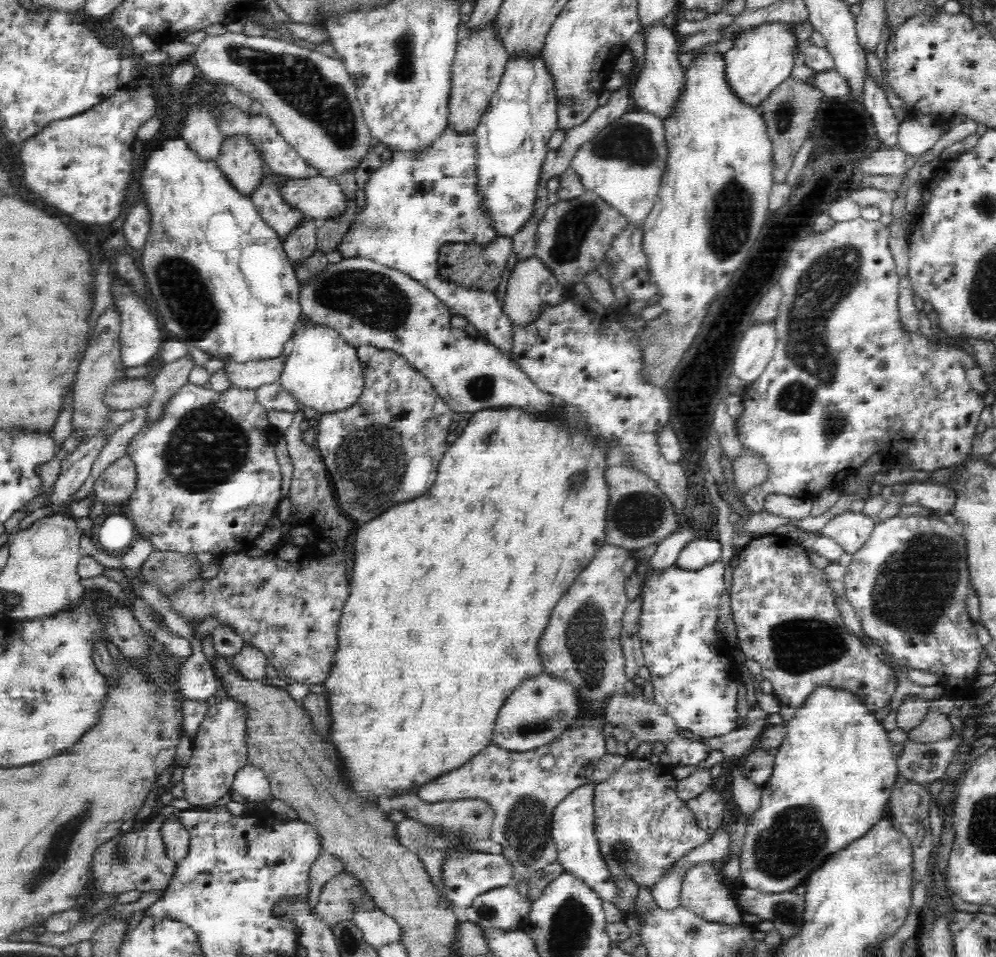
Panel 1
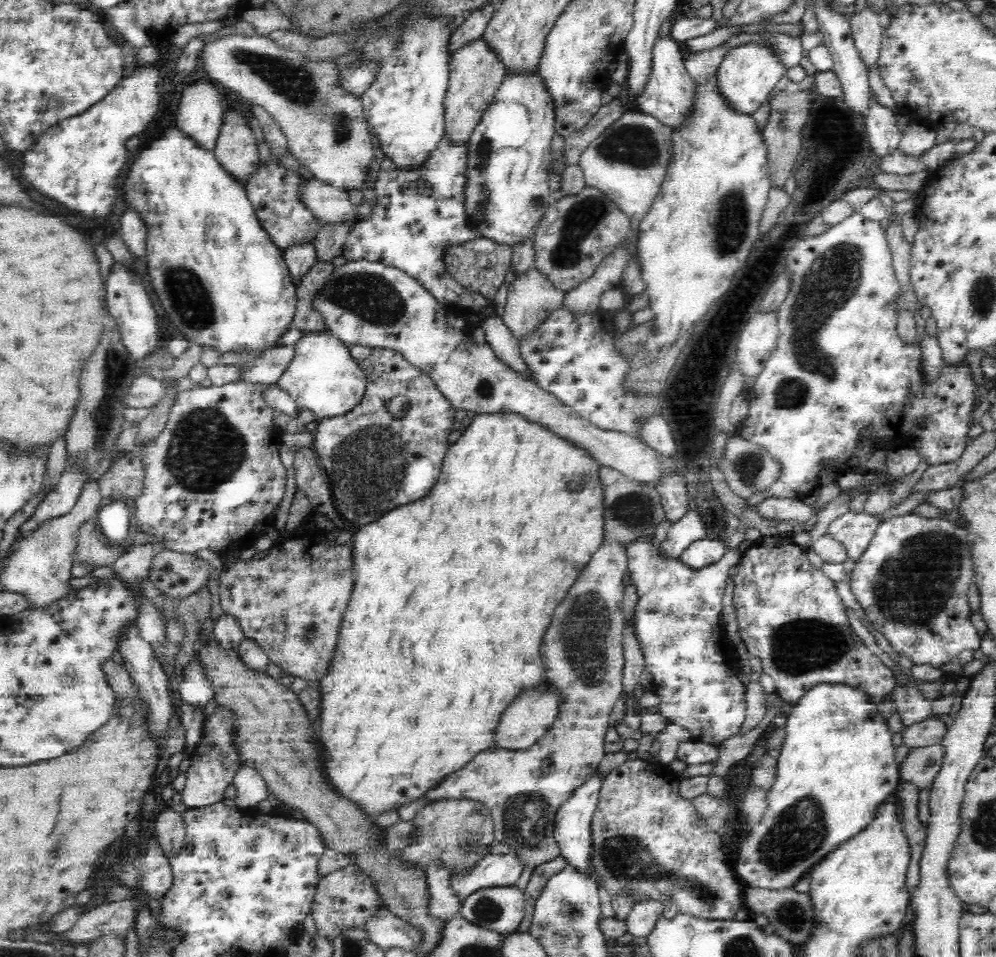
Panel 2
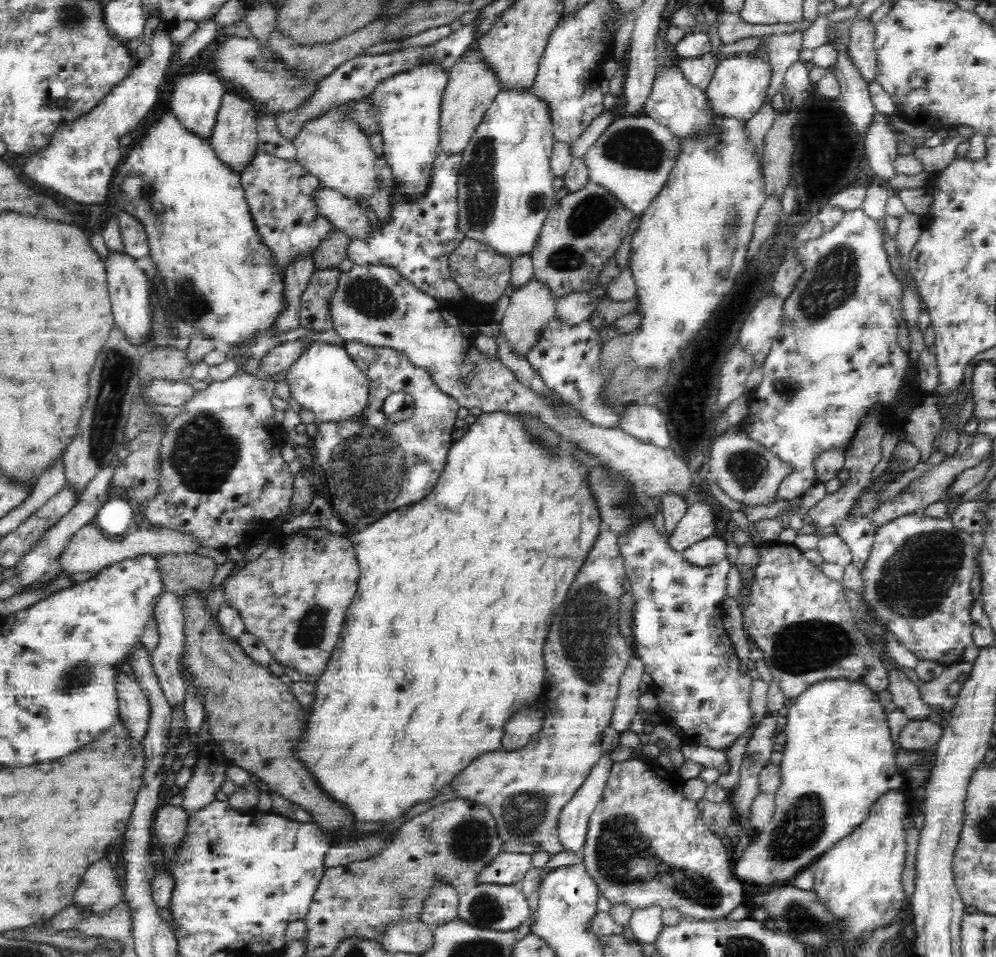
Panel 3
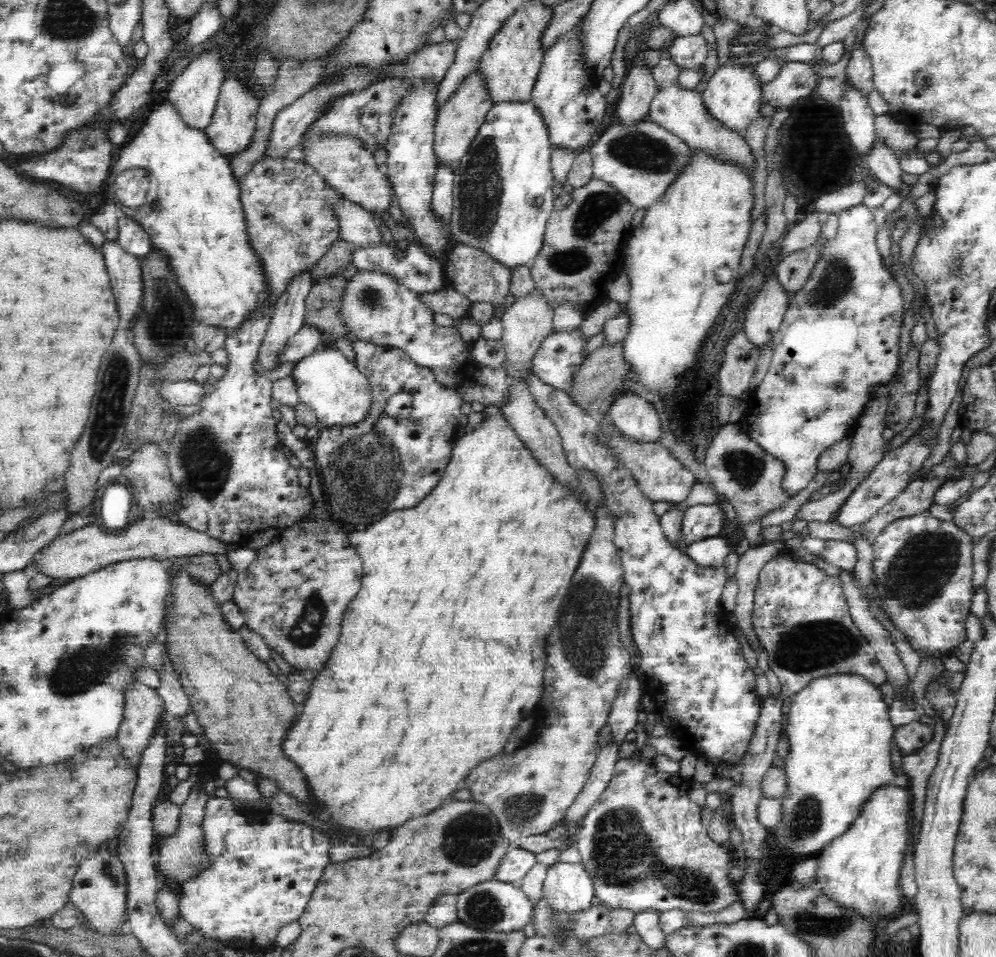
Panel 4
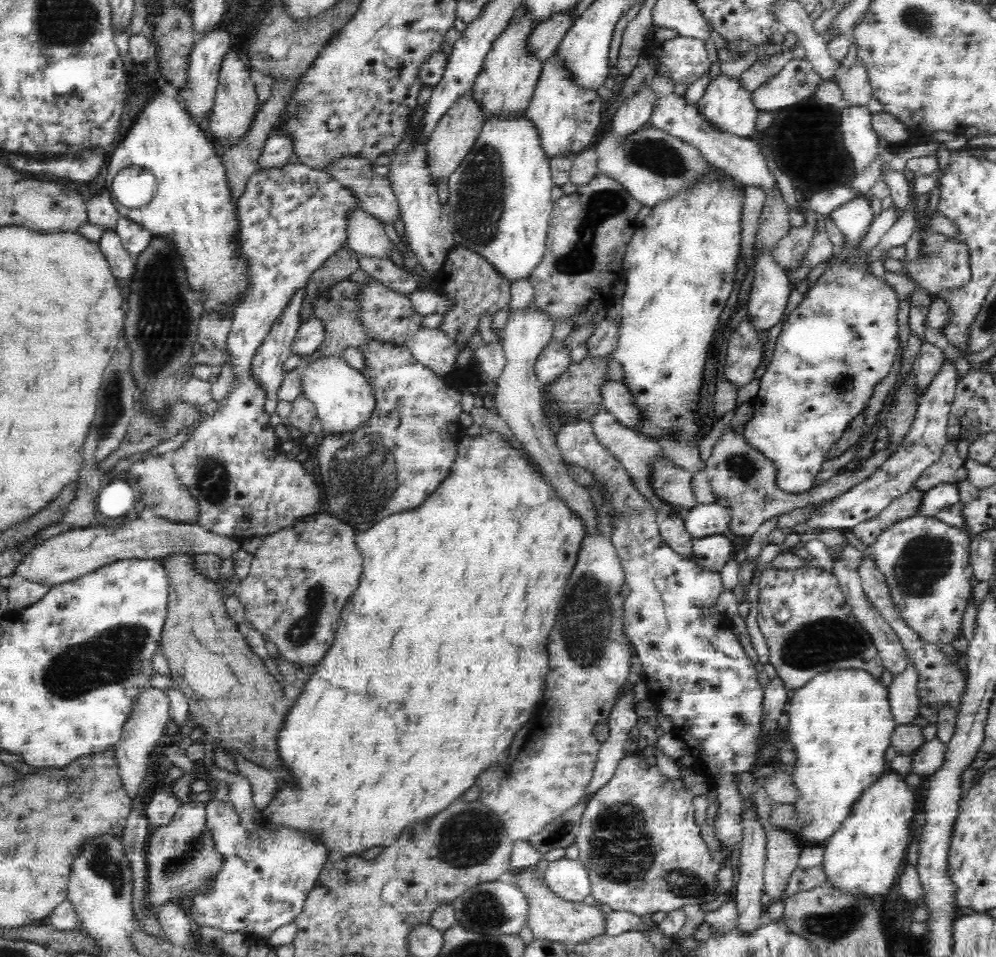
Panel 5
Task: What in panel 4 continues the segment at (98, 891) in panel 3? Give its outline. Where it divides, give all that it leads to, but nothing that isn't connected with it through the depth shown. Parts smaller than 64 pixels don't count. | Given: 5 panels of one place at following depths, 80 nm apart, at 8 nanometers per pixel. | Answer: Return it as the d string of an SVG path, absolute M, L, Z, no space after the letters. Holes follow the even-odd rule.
M108 842L98 848L98 854L92 854L84 860L74 874L74 886L70 890L69 900L82 912L87 926L100 933L114 933L121 920L126 917L126 875L119 855L108 851Z

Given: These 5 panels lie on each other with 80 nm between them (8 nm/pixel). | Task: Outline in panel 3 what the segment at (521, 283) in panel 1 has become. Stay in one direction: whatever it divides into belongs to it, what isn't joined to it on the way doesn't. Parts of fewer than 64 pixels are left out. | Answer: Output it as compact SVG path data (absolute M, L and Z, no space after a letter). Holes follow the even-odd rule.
M536 277L514 288L500 324L507 341L514 345L514 349L518 350L518 353L525 357L527 350L539 340L546 324L555 317L556 304L556 294Z

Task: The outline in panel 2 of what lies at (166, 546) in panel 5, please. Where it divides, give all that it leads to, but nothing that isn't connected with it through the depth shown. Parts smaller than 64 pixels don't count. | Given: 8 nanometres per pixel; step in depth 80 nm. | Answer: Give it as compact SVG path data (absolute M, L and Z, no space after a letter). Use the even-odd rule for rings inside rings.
M92 521L83 522L78 532L78 546L76 546L76 558L74 562L90 564L90 566L110 566L128 548L120 550L120 547L106 546L96 533Z

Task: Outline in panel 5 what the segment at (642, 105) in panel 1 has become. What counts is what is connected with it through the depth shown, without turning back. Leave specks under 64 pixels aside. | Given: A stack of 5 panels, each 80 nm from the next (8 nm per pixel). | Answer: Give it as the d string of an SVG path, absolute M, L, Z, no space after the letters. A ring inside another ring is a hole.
M672 90L667 95L657 97L649 123L668 131L675 137L680 137L690 146L697 148L708 164L716 169L725 170L726 173L744 183L746 187L756 186L764 192L768 192L776 185L776 178L770 172L767 161L762 154L762 144L754 138L741 137L723 131L702 115L701 111L698 110L698 105L690 104L688 96L678 96Z

